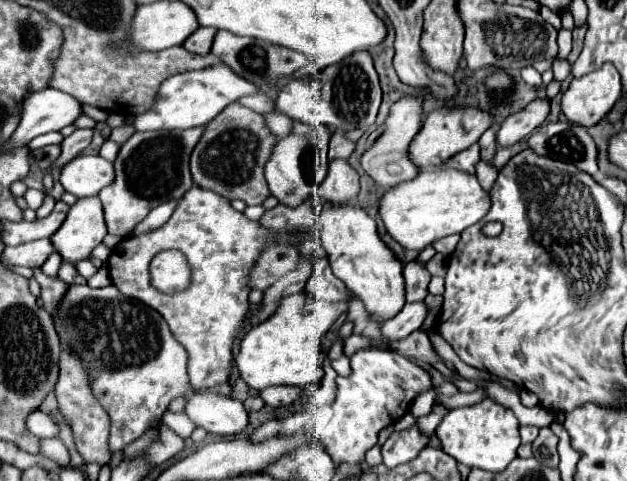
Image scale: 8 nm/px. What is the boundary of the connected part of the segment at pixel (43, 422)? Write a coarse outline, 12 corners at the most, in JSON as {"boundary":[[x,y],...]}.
{"boundary":[[32,411],[26,427],[36,437],[56,437],[56,423],[42,411]]}

